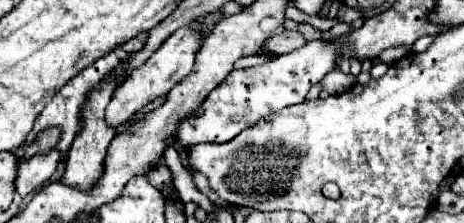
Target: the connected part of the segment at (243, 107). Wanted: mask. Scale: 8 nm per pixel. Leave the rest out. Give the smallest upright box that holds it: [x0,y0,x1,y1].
[177,41,337,147]

